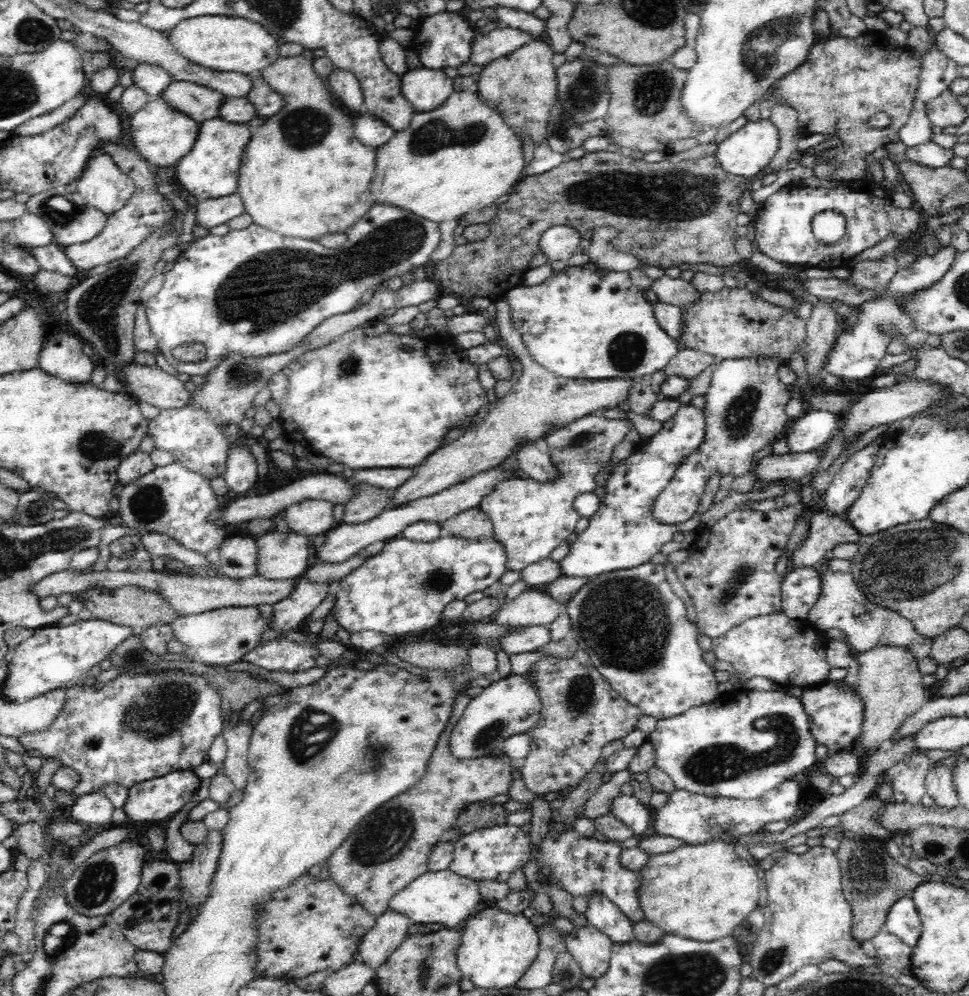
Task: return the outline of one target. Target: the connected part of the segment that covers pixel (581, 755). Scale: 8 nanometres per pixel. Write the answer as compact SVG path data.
M546 656L526 673L542 703L540 721L529 730L530 752L520 763L526 788L545 795L578 784L599 761L608 742L630 734L643 716L638 705L628 700L590 664L580 664L574 657Z

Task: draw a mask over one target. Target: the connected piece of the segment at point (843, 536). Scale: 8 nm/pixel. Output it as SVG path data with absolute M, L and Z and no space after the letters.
M826 511L812 516L806 538L790 554L789 569L811 568L815 566L838 544L858 543L861 534L847 522L847 514L833 516Z

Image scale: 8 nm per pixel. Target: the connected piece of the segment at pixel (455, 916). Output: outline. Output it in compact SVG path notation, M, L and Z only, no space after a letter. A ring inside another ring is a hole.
M449 868L440 872L428 871L414 878L406 888L399 889L387 901L388 912L406 916L413 924L444 925L455 928L463 924L476 910L482 896L475 880L460 876Z

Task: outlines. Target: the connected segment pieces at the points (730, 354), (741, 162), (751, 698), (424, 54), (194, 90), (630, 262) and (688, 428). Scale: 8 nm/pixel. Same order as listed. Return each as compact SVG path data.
M739 286L724 288L720 292L701 291L693 303L683 306L682 312L679 348L686 347L711 354L717 360L752 357L764 353L764 355L777 355L780 357L780 364L785 364L794 352L801 352L804 355L806 349L807 322L804 319L798 317L794 311L776 306L760 295Z
M770 119L749 121L736 132L728 135L716 148L719 165L734 176L754 177L770 164L779 147L779 132Z
M784 688L769 691L731 689L708 704L689 708L673 718L659 719L656 728L648 734L648 741L656 751L655 766L668 774L676 789L743 801L762 797L782 781L806 772L817 761L814 753L817 741L805 705Z
M446 10L426 18L424 24L420 24L418 36L414 38L414 42L418 46L418 54L420 54L422 66L440 71L440 68L444 68L444 66L456 68L460 64L470 62L473 44L478 35L478 25L471 24L456 12Z
M174 79L160 98L166 98L173 108L181 109L194 120L204 122L218 116L224 96L206 86Z
M600 227L592 234L588 250L590 261L606 270L616 272L628 272L628 270L640 267L640 261L636 256L616 250L611 241L618 231L614 227Z
M691 403L687 404L680 404L680 410L678 410L676 416L674 418L670 419L666 423L662 423L662 428L660 429L660 432L656 434L655 436L650 437L647 439L646 448L644 450L636 450L628 459L622 460L618 462L614 466L614 468L610 468L609 472L609 478L608 482L606 484L606 494L602 498L602 503L600 504L600 507L598 508L598 511L594 516L590 516L590 523L588 527L577 536L577 540L570 545L570 549L568 554L566 554L565 558L559 561L560 569L562 569L562 577L579 577L579 578L590 578L598 575L604 574L604 572L612 572L612 571L621 571L624 569L630 569L637 567L640 564L644 564L645 562L648 562L649 559L654 556L657 552L660 552L661 546L664 546L666 542L670 542L672 540L672 536L674 536L674 532L677 530L679 532L690 532L690 531L700 531L702 530L700 519L702 515L709 510L711 505L716 502L716 494L719 490L719 482L722 478L719 474L716 474L710 478L710 480L707 482L707 485L704 489L703 496L701 497L701 500L699 502L697 511L695 514L684 523L676 524L676 525L663 525L662 523L658 523L658 520L654 519L653 516L653 505L654 502L658 499L658 496L661 494L661 492L667 488L667 485L675 478L675 474L678 471L678 468L683 464L684 461L687 460L688 456L693 455L694 452L700 451L702 444L705 443L706 440L706 430L705 430L705 413L702 409L693 406Z

